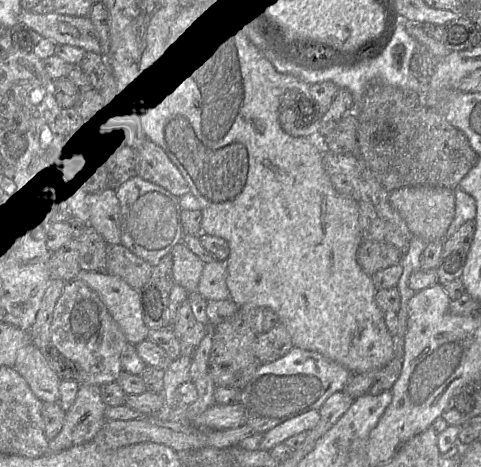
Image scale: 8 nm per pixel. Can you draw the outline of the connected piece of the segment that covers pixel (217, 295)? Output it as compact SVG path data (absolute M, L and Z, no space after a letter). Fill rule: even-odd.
M216 259L213 262L205 263L197 287L197 292L207 301L230 299L226 278L226 261Z

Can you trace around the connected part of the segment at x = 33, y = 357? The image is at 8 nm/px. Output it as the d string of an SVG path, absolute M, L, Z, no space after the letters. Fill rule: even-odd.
M32 343L24 346L18 351L13 367L26 380L38 399L47 403L59 402L62 380L50 367L41 349Z

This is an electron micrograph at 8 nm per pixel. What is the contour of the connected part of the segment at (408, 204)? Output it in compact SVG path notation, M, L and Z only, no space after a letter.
M408 186L390 192L390 202L400 213L413 236L426 242L444 240L455 215L455 189L428 186Z

